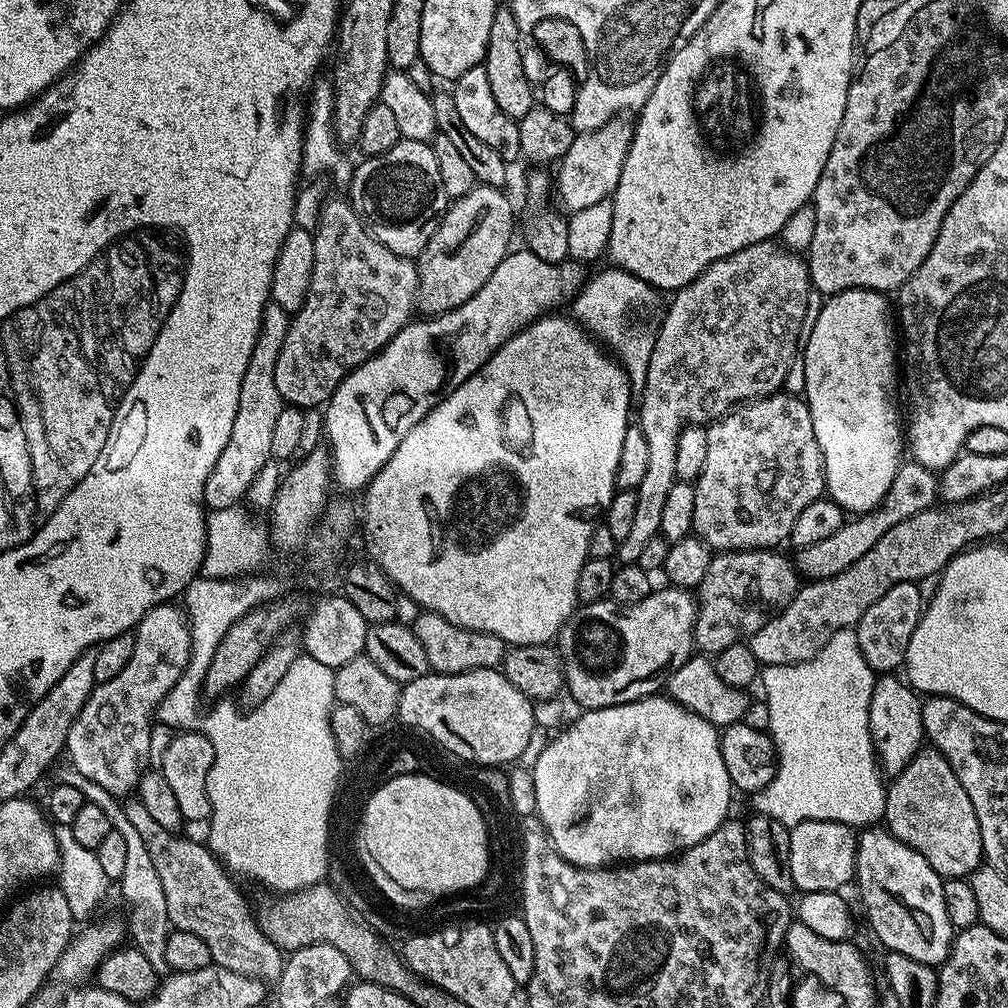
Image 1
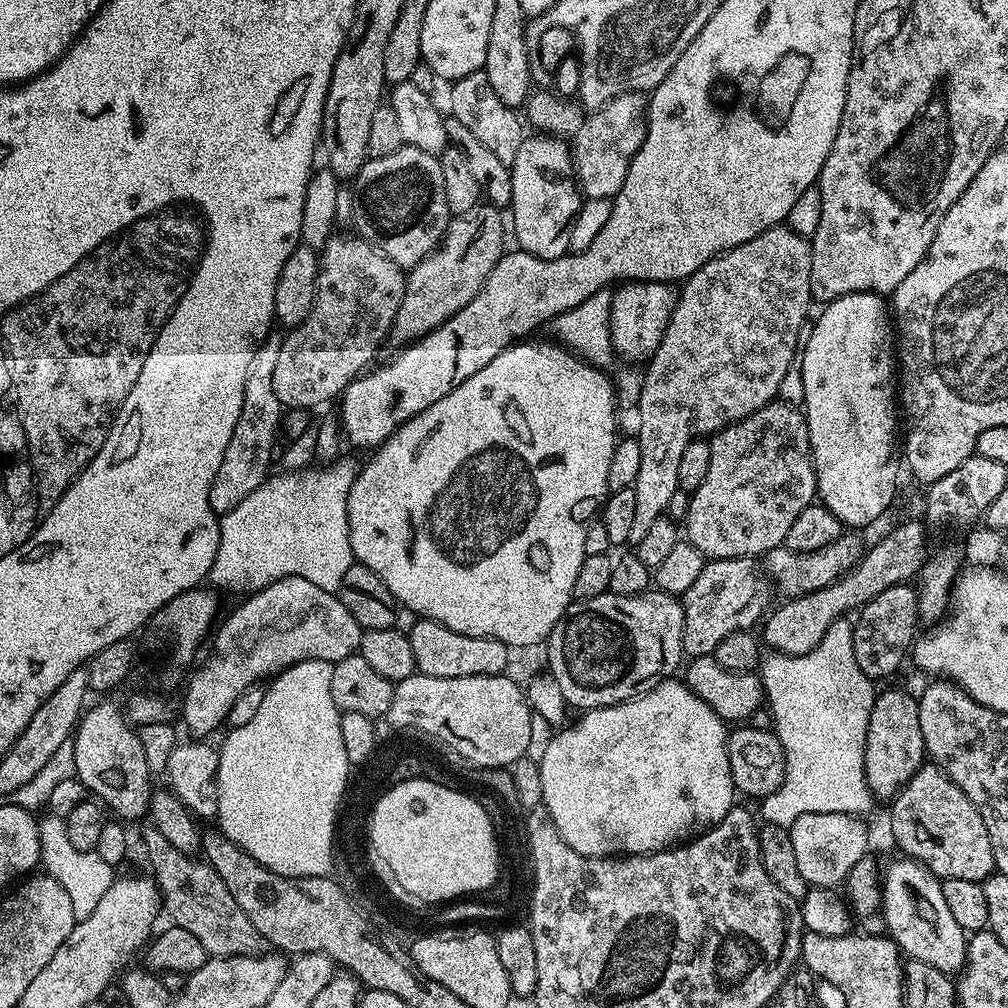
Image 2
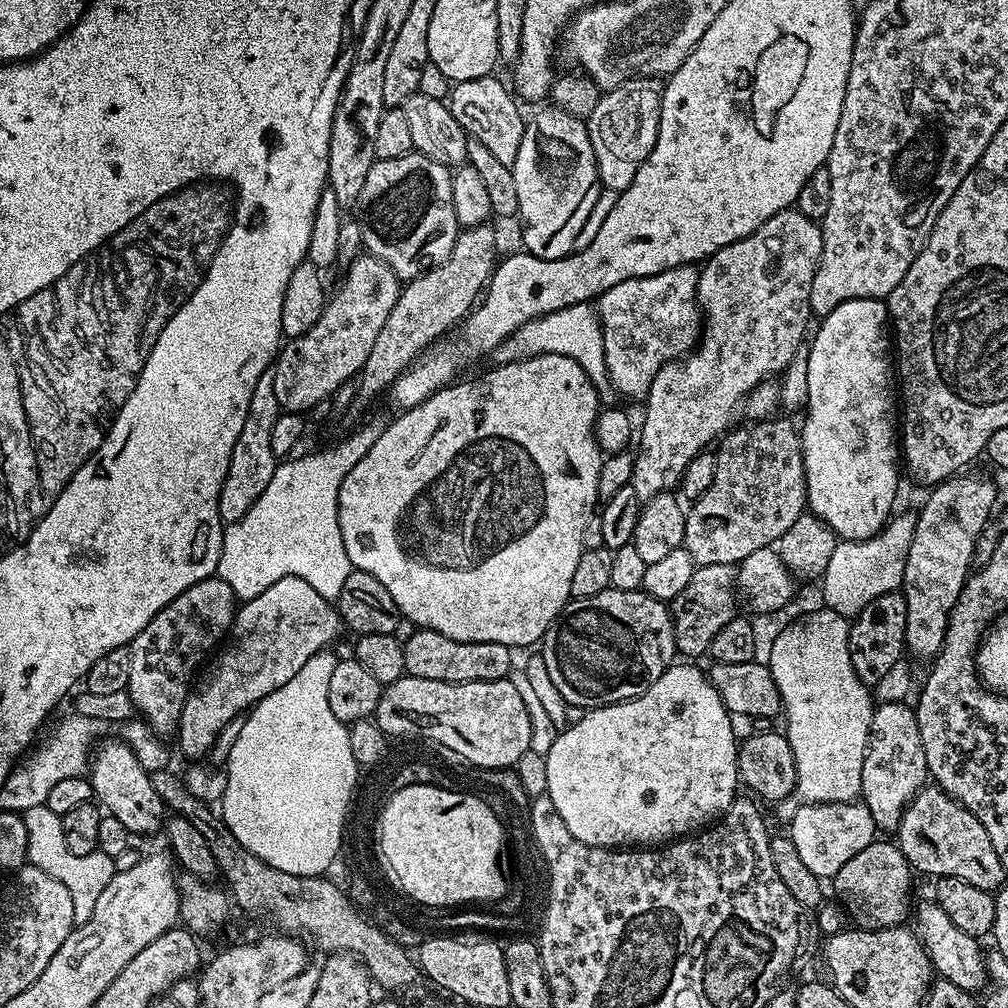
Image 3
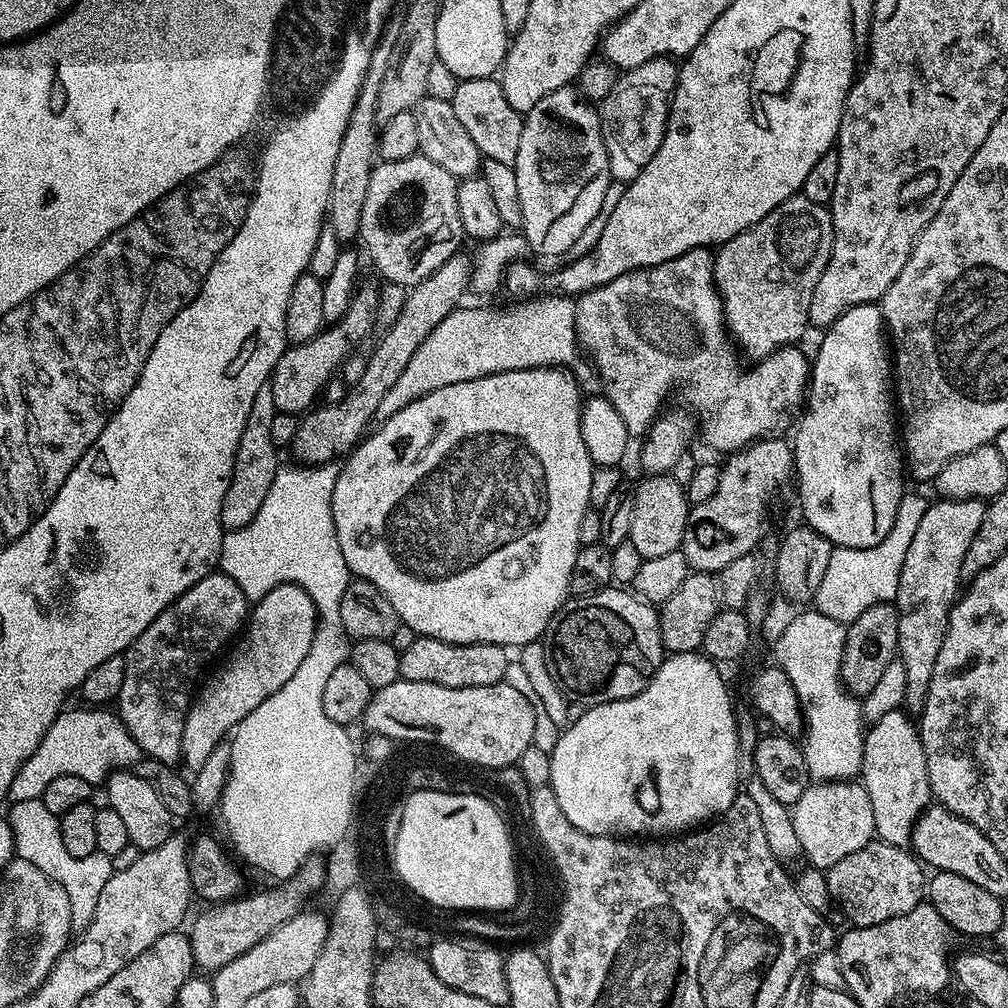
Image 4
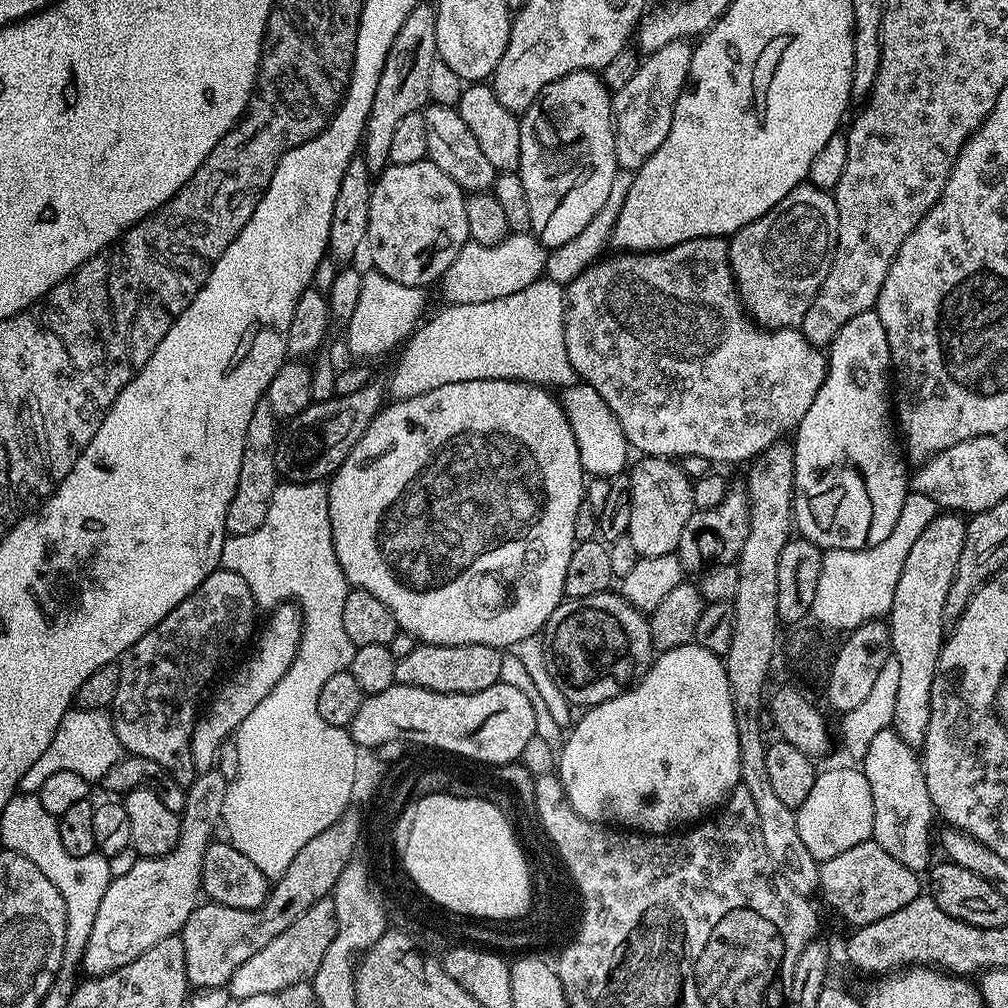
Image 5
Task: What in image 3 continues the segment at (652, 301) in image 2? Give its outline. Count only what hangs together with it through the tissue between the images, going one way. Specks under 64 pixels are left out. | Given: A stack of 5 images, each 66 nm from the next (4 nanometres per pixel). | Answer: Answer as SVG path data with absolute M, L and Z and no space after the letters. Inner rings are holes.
M683 264L658 274L630 278L610 286L595 301L600 318L606 370L621 397L643 398L661 364L683 357L697 347L702 336L702 309L696 298L697 265Z

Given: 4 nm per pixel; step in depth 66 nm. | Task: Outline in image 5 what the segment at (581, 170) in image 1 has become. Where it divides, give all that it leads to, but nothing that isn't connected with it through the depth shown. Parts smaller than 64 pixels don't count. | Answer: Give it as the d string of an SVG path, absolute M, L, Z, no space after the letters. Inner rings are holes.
M686 40L668 42L649 53L640 63L634 77L619 85L612 97L612 119L615 130L616 163L623 171L635 172L654 150L662 146L670 132L674 106L688 81L693 45Z

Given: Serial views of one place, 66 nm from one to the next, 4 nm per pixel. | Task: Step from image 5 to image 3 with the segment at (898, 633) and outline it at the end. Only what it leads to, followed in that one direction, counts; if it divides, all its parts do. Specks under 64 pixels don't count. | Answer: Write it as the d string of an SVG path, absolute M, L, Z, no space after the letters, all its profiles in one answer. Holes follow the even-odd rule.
M957 474L949 476L947 480L943 480L942 483L935 485L931 489L932 492L928 496L928 501L924 504L924 509L919 510L916 517L916 529L913 534L913 541L910 542L909 552L904 560L904 579L902 583L902 591L906 598L906 638L904 639L907 651L912 651L916 656L928 656L927 658L935 657L936 653L939 652L940 647L944 645L944 639L946 638L946 630L948 629L948 619L950 614L954 610L954 606L958 602L958 598L962 594L964 589L964 583L968 581L970 575L970 569L973 567L972 555L975 557L978 552L978 545L985 535L984 523L993 516L997 511L996 508L996 484L988 476L964 476L968 474Z

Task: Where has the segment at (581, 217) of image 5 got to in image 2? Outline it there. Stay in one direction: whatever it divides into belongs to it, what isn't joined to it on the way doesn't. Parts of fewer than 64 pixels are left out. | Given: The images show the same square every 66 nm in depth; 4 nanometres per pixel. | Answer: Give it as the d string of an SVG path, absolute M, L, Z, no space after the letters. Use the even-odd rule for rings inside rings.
M532 134L522 142L512 170L512 202L510 228L516 231L521 249L538 258L557 260L569 251L572 222L580 213L582 203L574 179L573 149L567 139L547 134Z

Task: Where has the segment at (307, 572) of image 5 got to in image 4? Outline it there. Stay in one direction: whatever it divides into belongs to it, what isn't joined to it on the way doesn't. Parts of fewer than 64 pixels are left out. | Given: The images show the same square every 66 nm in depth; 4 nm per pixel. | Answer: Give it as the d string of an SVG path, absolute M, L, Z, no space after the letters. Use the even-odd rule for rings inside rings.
M333 462L291 467L277 469L268 500L262 502L253 522L236 531L225 533L220 544L218 566L224 575L238 582L239 588L252 602L260 600L280 584L289 583L306 589L315 604L317 624L324 628L324 612L336 612L336 620L341 618L342 596L352 576L338 544L337 531L334 529L333 490L341 465Z

